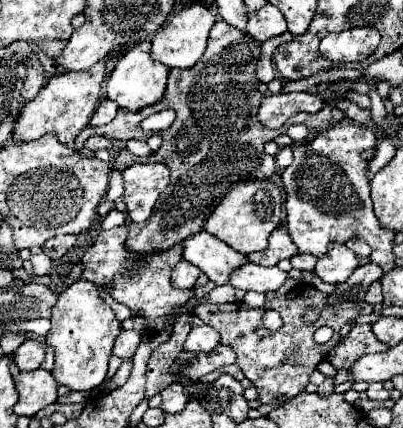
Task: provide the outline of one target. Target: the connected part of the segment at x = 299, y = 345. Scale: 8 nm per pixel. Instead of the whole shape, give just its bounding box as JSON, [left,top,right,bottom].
[195,283,373,403]

